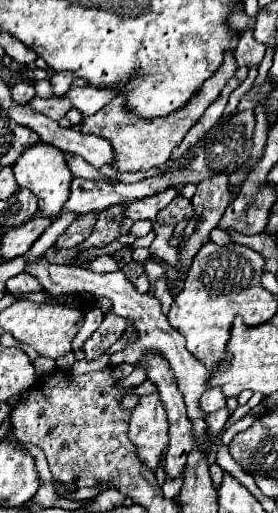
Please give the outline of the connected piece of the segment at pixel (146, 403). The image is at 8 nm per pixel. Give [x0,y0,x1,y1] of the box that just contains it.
[129,392,169,470]

